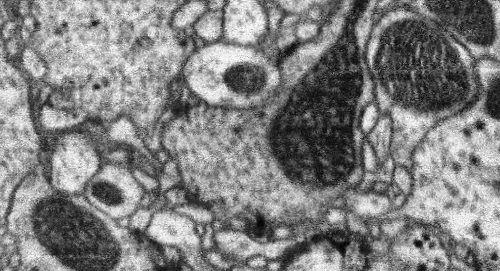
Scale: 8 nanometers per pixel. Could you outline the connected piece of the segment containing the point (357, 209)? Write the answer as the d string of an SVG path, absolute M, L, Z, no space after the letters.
M354 188L346 191L344 195L346 208L358 218L376 218L384 215L392 208L392 199L386 194L369 191L355 191Z

